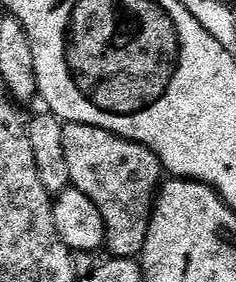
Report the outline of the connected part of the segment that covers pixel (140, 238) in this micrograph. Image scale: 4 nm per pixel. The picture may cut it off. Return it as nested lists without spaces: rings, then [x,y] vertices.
[[[82,123],[64,124],[62,149],[63,167],[68,172],[69,183],[87,193],[103,217],[104,250],[119,259],[140,256],[147,241],[153,204],[163,182],[163,168],[155,153],[148,151],[142,143],[133,143],[122,135]]]

